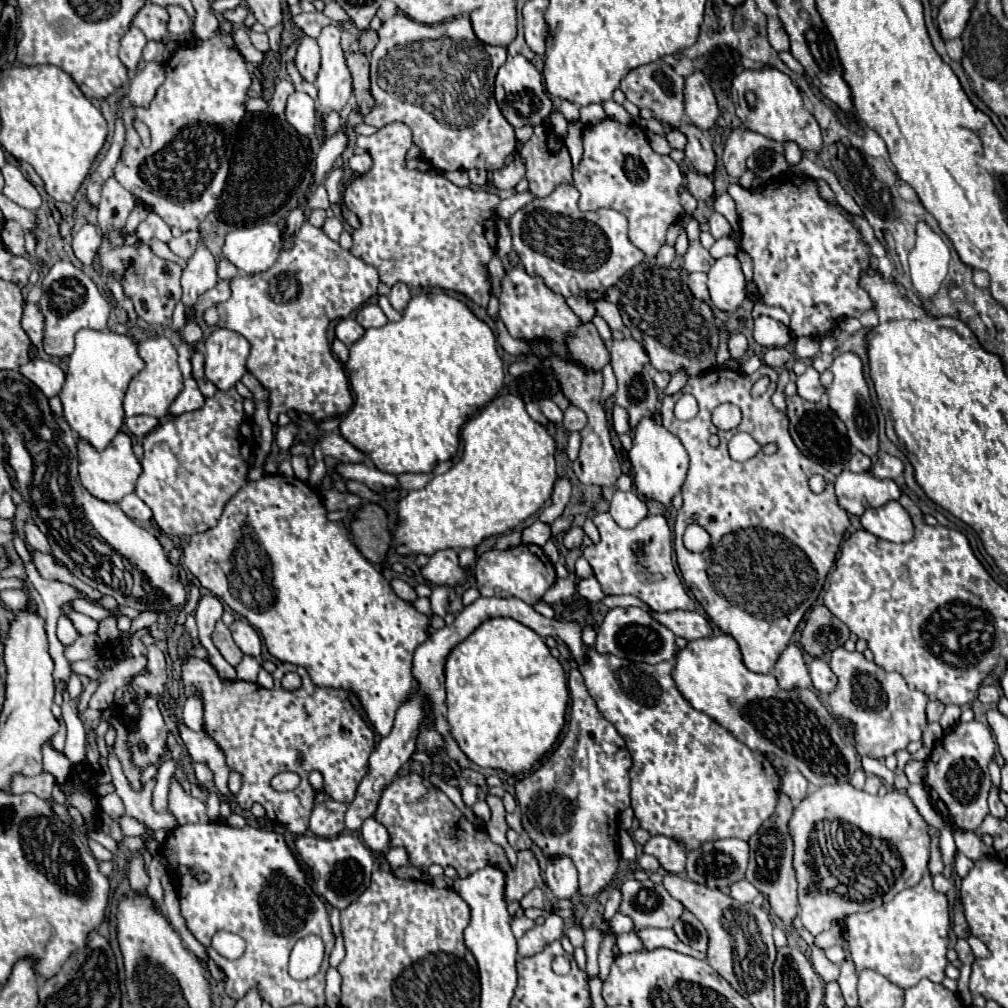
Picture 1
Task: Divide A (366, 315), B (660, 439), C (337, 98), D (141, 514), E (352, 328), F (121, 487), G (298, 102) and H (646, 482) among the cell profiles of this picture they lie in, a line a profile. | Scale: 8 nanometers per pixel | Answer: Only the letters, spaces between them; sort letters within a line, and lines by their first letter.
A
B H
C
D
E
F
G

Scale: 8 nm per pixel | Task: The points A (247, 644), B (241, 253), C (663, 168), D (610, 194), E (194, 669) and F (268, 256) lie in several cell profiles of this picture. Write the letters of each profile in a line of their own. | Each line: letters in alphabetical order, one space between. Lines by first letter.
A
B F
C D
E

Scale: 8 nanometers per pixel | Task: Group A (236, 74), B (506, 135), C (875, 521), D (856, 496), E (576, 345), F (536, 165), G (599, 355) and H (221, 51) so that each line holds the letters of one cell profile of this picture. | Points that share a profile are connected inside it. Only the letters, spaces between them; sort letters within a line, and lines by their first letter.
A H
B
C
D
E G
F

